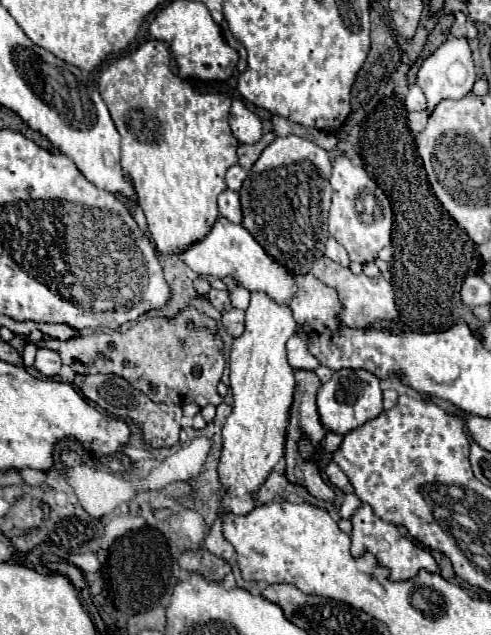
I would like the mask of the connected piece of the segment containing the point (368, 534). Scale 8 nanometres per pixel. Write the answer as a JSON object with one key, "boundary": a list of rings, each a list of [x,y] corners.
{"boundary":[[[361,504],[361,508],[351,516],[351,524],[353,524],[353,532],[351,532],[351,554],[355,558],[361,558],[363,554],[373,554],[377,564],[389,570],[389,580],[391,582],[403,582],[409,580],[413,576],[419,574],[419,570],[431,570],[431,572],[439,572],[439,566],[435,562],[435,558],[431,556],[431,552],[423,546],[417,546],[415,542],[407,540],[405,536],[399,534],[395,524],[389,524],[381,518],[375,516],[373,508],[369,504]]]}

